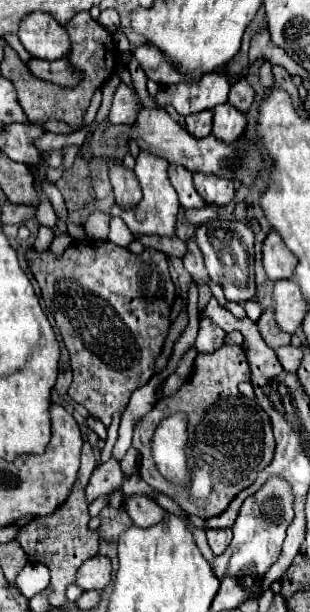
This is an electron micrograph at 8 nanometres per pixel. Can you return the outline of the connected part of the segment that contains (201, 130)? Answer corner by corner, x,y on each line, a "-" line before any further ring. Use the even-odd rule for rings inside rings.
204,110
200,114
186,116
186,130
194,138
204,138
212,132
212,110

